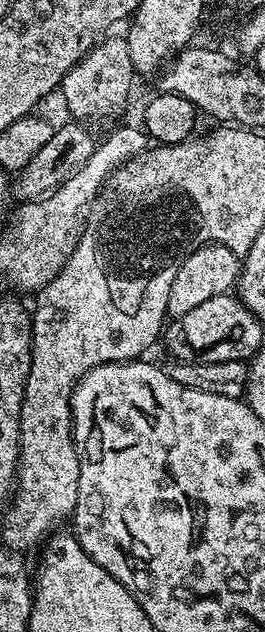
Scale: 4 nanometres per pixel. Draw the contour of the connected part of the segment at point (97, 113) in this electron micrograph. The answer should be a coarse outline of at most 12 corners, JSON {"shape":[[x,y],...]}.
{"shape":[[104,37],[64,75],[73,120],[108,119],[128,103],[127,38]]}

